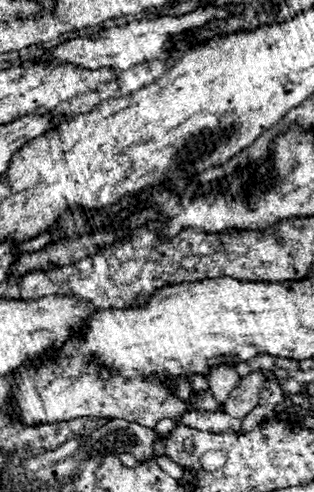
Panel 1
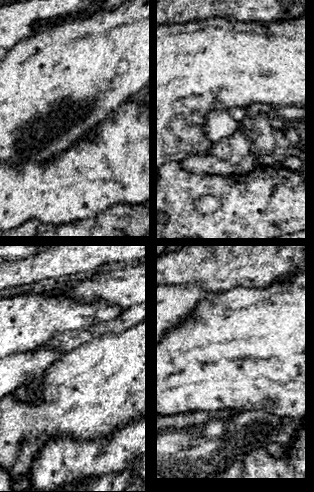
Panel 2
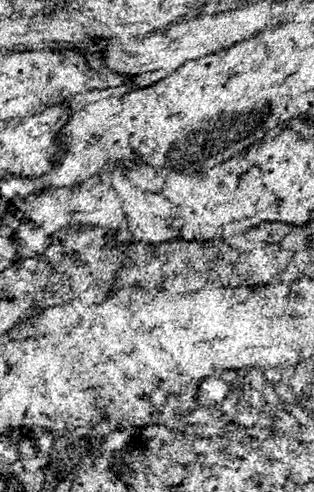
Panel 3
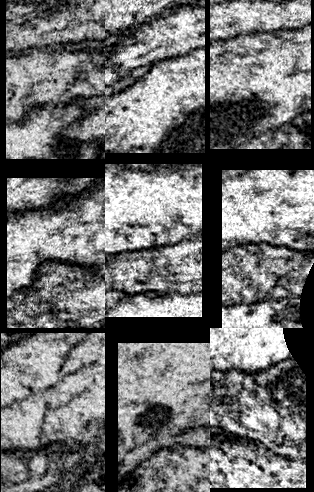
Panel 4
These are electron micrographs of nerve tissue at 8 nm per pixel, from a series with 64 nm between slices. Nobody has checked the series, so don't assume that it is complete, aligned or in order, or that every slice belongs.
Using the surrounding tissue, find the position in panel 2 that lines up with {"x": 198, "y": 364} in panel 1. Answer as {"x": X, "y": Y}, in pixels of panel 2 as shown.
{"x": 191, "y": 108}

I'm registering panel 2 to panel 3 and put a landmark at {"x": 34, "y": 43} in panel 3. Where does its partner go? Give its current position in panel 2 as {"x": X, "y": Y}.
{"x": 24, "y": 282}

